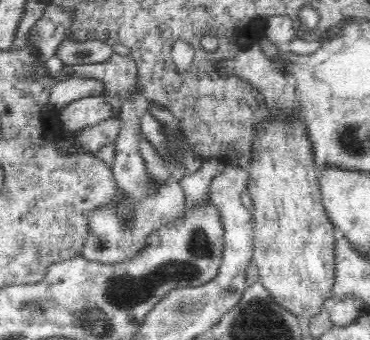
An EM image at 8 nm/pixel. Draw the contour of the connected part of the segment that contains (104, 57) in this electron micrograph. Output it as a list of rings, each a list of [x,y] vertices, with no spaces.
[[[66,34],[62,44],[58,46],[56,56],[66,65],[106,64],[113,55],[112,47],[99,40],[73,40]]]

